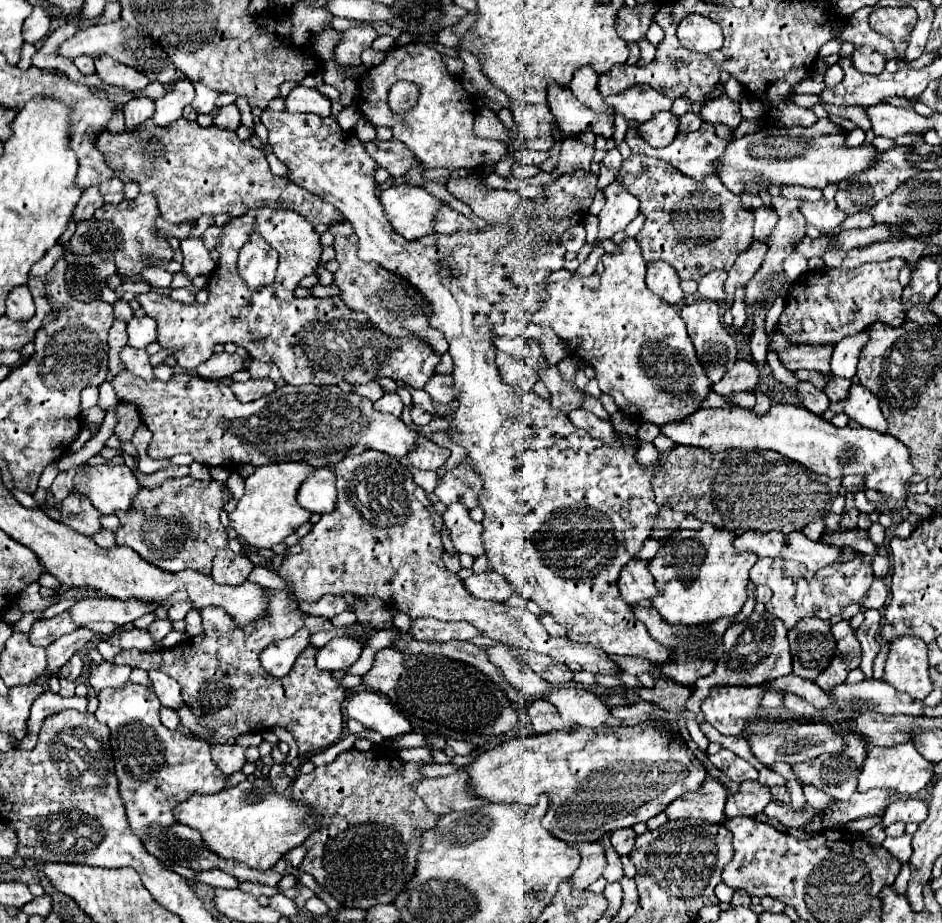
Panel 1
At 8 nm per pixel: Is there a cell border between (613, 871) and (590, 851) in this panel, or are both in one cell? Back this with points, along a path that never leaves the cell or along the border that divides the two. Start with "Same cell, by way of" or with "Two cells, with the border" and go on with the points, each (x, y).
Two cells, with the border (602, 877), (602, 870), (606, 867), (606, 857), (604, 854), (605, 848)

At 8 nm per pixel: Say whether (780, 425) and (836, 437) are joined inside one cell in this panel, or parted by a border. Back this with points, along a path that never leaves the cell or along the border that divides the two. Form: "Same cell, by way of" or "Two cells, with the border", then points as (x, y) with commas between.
Same cell, by way of (808, 436)

